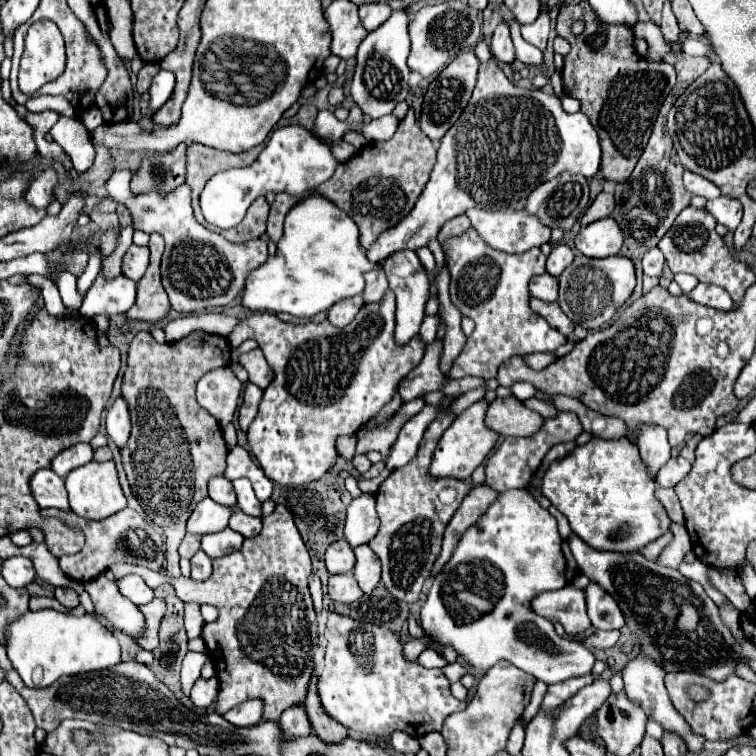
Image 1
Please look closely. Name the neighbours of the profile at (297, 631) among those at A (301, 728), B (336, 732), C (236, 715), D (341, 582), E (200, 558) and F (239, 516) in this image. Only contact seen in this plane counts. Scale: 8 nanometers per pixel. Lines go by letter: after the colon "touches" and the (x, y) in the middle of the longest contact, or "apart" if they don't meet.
A: touches (289, 707)
B: touches (307, 686)
C: touches (245, 701)
D: apart
E: touches (207, 577)
F: touches (259, 531)

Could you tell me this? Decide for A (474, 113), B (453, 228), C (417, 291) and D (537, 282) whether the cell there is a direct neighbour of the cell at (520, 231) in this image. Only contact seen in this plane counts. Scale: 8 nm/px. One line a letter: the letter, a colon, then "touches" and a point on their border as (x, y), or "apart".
A: touches (487, 209)
B: touches (469, 219)
C: apart
D: apart

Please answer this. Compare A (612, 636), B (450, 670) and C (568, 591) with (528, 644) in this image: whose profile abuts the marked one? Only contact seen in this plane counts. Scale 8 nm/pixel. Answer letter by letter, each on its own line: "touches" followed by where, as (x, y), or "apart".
A: touches (583, 645)
B: touches (465, 665)
C: touches (541, 593)

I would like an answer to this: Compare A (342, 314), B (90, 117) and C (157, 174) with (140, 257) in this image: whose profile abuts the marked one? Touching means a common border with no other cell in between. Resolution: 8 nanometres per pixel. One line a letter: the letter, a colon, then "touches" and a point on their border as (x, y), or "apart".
A: apart
B: apart
C: apart

